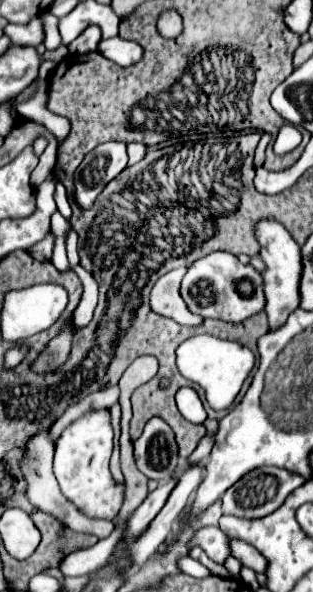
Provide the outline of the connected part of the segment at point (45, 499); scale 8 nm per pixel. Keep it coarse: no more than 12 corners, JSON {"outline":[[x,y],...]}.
{"outline":[[51,429],[29,437],[19,469],[37,511],[77,533],[109,537],[113,523],[85,519],[51,471]]}

